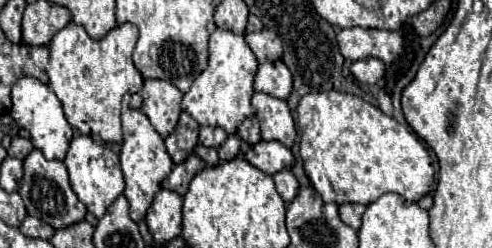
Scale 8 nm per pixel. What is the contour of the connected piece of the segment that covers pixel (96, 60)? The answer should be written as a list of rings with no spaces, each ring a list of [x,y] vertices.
[[[67,24],[59,30],[49,44],[49,86],[63,104],[67,122],[73,130],[85,136],[101,138],[103,142],[123,142],[121,132],[121,104],[123,96],[131,94],[131,106],[140,109],[142,106],[141,89],[143,76],[133,66],[131,54],[137,44],[139,30],[133,24],[123,24],[111,30],[101,40],[91,40],[83,26]]]

